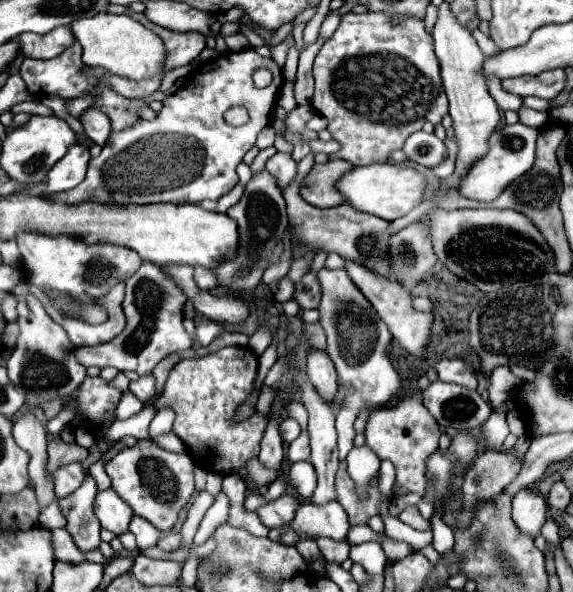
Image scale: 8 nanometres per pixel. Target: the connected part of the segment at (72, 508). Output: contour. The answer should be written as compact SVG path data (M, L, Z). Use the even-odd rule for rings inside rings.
M85 472L85 484L77 488L71 496L59 500L59 508L67 520L67 532L73 536L75 544L87 552L99 548L99 520L93 512L93 500L97 494L97 484L89 472Z

